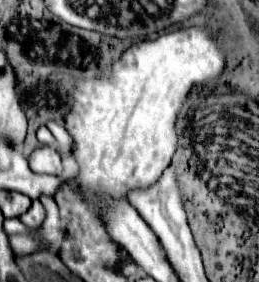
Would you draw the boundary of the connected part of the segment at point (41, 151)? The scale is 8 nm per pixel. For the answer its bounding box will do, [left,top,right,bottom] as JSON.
[29,147,61,175]

